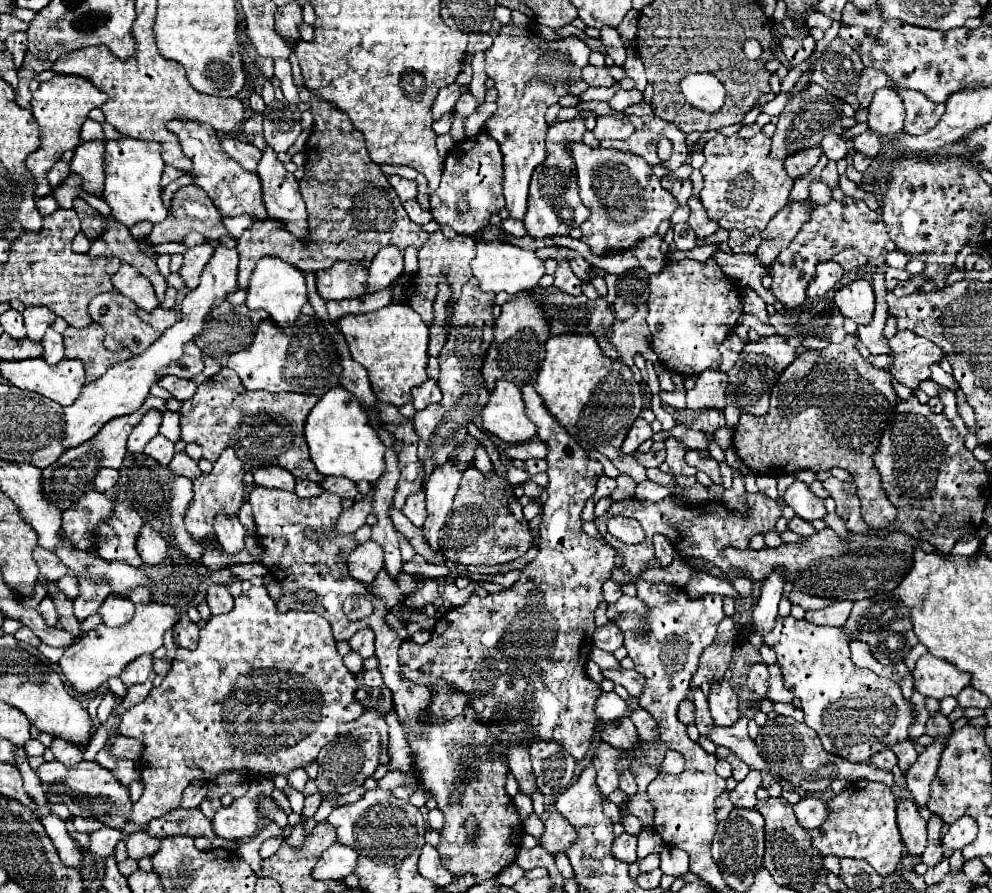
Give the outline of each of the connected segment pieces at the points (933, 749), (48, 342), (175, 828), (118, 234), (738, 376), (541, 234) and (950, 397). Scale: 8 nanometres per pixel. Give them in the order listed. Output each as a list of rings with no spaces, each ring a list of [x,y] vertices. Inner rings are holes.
[[[934,742],[930,744],[920,756],[918,760],[912,764],[912,768],[906,774],[906,784],[910,788],[910,792],[914,794],[914,802],[920,806],[926,806],[928,802],[928,788],[930,782],[936,776],[938,770],[938,762],[940,762],[940,754],[946,748],[946,742]]]
[[[48,328],[40,344],[44,348],[44,356],[42,358],[48,360],[48,364],[56,364],[56,362],[64,360],[64,342],[62,342],[62,336],[58,332]]]
[[[176,808],[156,820],[150,820],[150,824],[148,824],[148,828],[144,828],[144,832],[148,832],[150,836],[156,836],[156,838],[166,838],[166,836],[174,836],[174,834],[190,836],[190,838],[204,836],[204,838],[212,840],[214,846],[218,846],[218,848],[230,848],[230,840],[218,838],[212,832],[210,820],[198,808],[194,808],[194,810]]]
[[[106,218],[106,230],[100,238],[96,238],[88,250],[88,256],[98,258],[98,256],[108,256],[108,258],[118,258],[122,262],[128,262],[130,266],[138,268],[140,272],[144,272],[144,276],[152,282],[156,296],[160,302],[164,302],[164,292],[166,292],[166,280],[164,276],[158,274],[156,262],[152,258],[148,258],[136,244],[136,240],[132,238],[132,234],[128,232],[126,226],[114,222],[112,218]]]
[[[774,334],[774,336],[762,336],[758,342],[748,342],[744,350],[740,352],[736,364],[728,370],[728,382],[734,386],[734,392],[738,396],[736,406],[740,414],[754,414],[764,416],[770,406],[770,392],[780,378],[780,374],[794,362],[796,348],[788,344],[786,338]]]
[[[576,116],[574,120],[558,122],[550,126],[550,164],[544,162],[532,172],[530,194],[528,194],[528,212],[524,216],[524,226],[530,238],[552,238],[552,236],[568,236],[572,228],[578,228],[584,220],[588,220],[590,210],[582,204],[578,196],[576,184],[576,164],[570,152],[570,140],[580,140],[584,128],[584,118]]]
[[[944,390],[944,392],[940,392],[940,400],[944,402],[944,416],[948,416],[948,420],[952,420],[954,422],[954,426],[958,428],[958,432],[962,434],[962,436],[966,436],[966,426],[964,426],[964,422],[960,420],[960,416],[956,414],[956,396],[950,392],[950,390]]]

